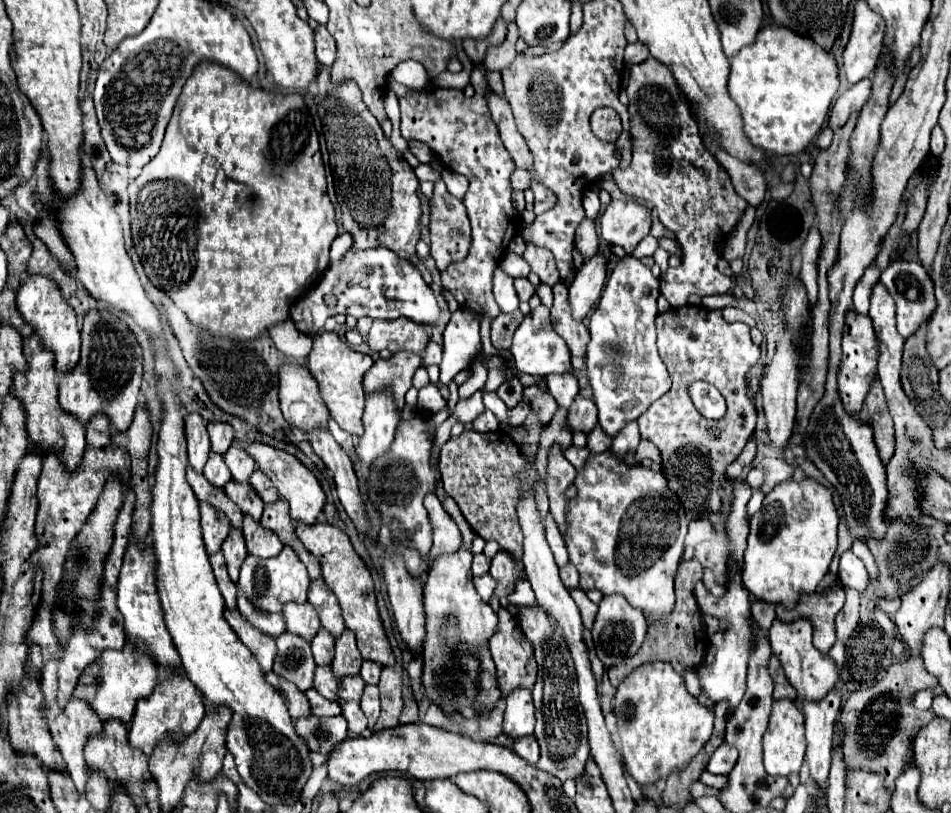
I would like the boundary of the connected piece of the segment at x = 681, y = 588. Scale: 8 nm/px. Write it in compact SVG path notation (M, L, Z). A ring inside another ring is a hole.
M689 559L689 561L681 561L679 569L677 569L677 577L675 577L675 607L671 611L671 615L661 617L659 621L655 619L649 625L647 637L643 641L643 645L639 647L639 651L625 659L623 663L611 667L609 673L609 681L611 685L619 685L623 681L623 677L627 677L627 673L631 673L635 667L639 667L641 663L651 663L651 661L669 661L673 665L673 669L683 675L685 669L689 667L697 667L703 661L703 653L707 651L707 633L703 627L703 617L697 605L697 599L693 595L693 587L697 581L703 579L703 567L697 559Z

